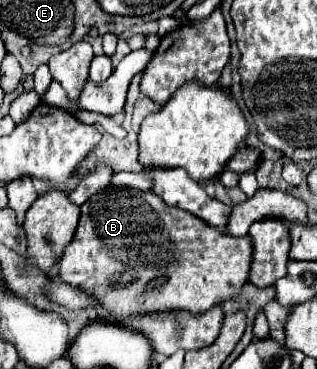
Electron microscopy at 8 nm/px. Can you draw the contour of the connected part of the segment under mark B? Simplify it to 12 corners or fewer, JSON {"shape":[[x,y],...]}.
{"shape":[[154,193],[82,205],[60,279],[116,319],[200,313],[252,243]]}

